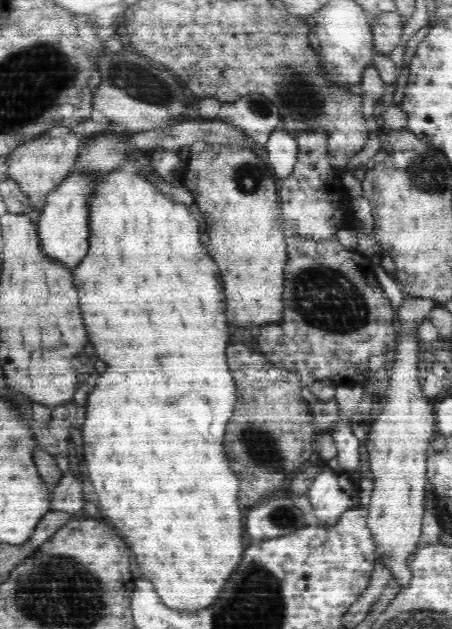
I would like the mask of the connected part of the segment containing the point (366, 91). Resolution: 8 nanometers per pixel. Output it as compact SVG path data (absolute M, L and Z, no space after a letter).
M371 65L365 68L363 79L356 89L356 94L362 98L363 112L371 121L375 114L378 114L379 106L376 103L379 98L388 98L389 90L381 79L379 70Z

